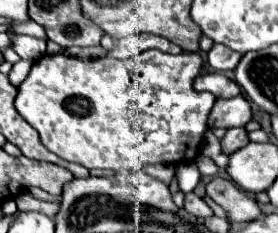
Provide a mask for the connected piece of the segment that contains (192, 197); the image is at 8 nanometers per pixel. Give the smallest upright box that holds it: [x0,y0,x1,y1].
[184,193,212,217]

